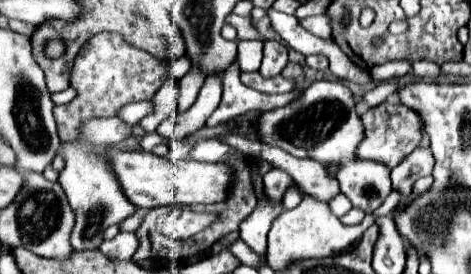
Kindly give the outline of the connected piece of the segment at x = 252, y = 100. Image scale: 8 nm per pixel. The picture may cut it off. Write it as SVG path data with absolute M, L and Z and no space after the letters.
M234 62L223 75L223 99L221 99L219 107L211 113L211 117L205 121L205 127L221 125L245 111L251 111L251 109L269 111L269 109L287 105L287 103L295 101L297 97L299 97L299 93L265 95L265 93L245 87L240 81L239 65Z

